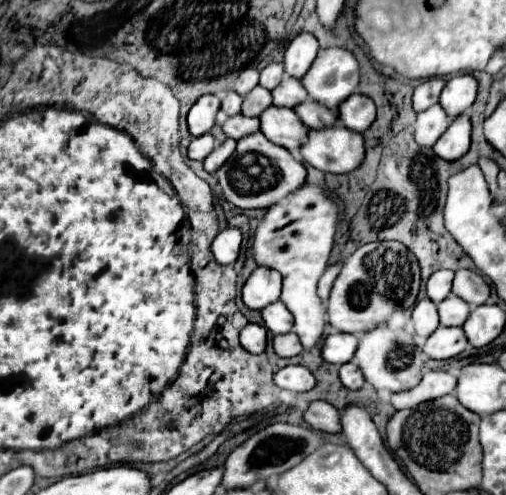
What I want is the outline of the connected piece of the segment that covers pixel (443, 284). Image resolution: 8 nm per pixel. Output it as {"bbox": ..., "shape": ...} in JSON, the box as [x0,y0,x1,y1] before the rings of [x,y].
{"bbox":[427,270,453,302],"shape":[[[437,270],[429,282],[427,282],[427,296],[433,300],[433,302],[443,302],[449,294],[451,294],[451,282],[453,282],[453,272],[449,270]]]}

